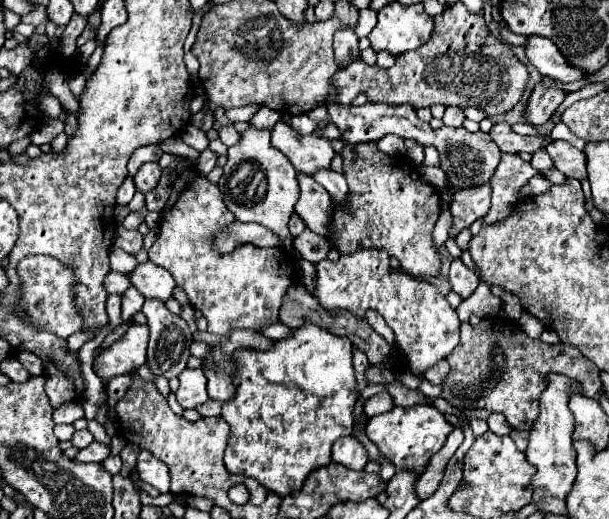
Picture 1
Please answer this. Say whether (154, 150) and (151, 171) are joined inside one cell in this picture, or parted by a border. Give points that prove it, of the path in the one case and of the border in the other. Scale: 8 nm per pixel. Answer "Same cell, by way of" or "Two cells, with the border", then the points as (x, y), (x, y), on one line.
Two cells, with the border (133, 178), (133, 176), (137, 174), (137, 170), (139, 170), (139, 168), (141, 167), (141, 164), (145, 164), (145, 162), (158, 162)

